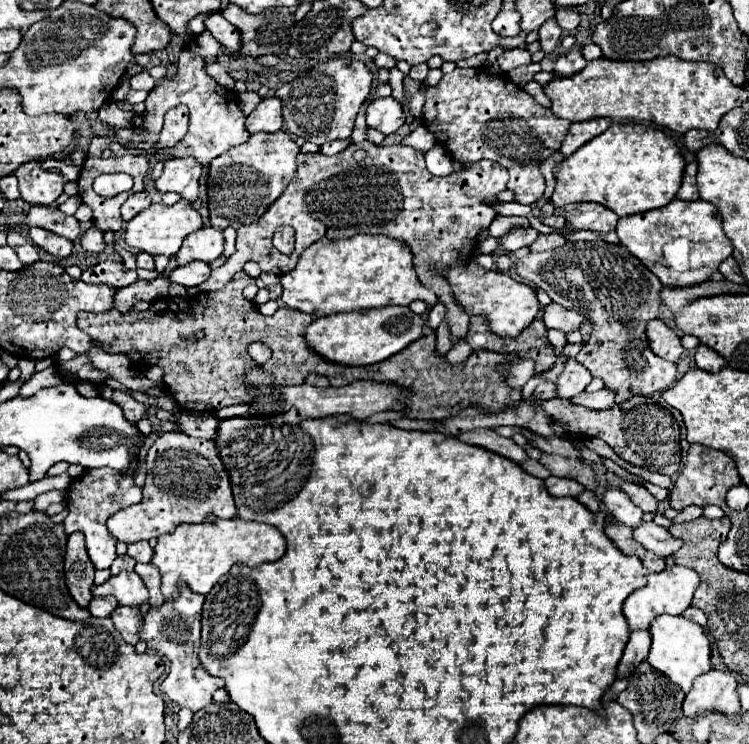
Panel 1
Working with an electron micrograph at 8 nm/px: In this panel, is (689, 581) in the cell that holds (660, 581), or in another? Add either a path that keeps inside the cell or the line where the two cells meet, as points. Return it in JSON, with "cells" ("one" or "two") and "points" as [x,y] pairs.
{"cells":"one","points":[[675,588]]}

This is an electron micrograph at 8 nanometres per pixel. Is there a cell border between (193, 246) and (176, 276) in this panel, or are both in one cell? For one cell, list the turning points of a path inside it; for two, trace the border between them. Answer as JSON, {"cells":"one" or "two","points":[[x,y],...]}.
{"cells":"two","points":[[179,266],[186,266],[187,264],[189,264],[189,262],[194,262],[195,260],[200,260],[209,263]]}

